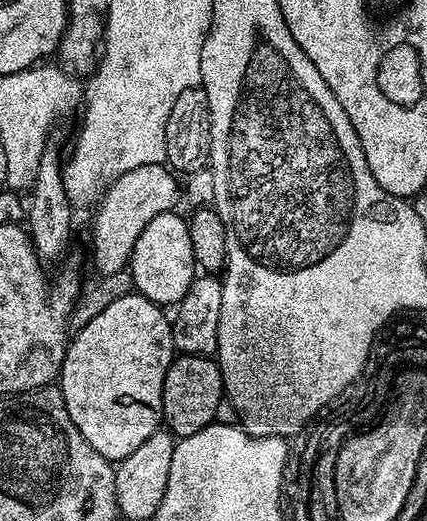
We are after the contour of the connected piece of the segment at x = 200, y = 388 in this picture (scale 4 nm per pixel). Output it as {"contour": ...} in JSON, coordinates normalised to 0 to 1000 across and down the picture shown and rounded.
{"contour":[[[445,678],[407,683],[382,727],[382,808],[393,829],[422,843],[501,814],[504,781],[513,781],[522,768],[525,750],[518,706],[496,683],[468,685]]]}

